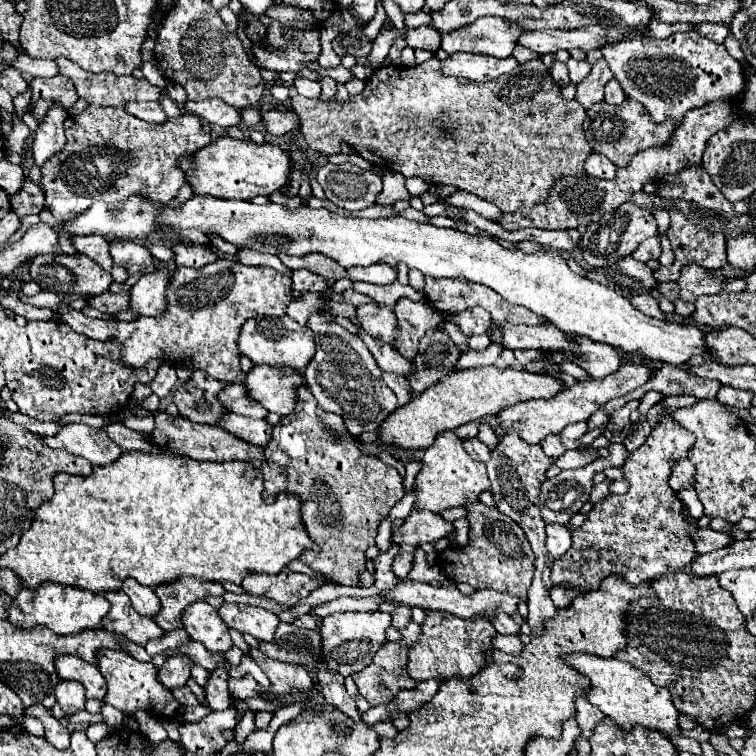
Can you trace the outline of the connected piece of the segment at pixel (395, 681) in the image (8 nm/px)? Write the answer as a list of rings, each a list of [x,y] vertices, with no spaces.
[[[404,639],[396,643],[386,641],[374,655],[372,663],[364,671],[352,675],[360,695],[364,695],[370,705],[390,703],[396,699],[398,691],[412,689],[412,685],[416,685],[416,681],[412,681],[406,671],[406,651],[408,645]]]

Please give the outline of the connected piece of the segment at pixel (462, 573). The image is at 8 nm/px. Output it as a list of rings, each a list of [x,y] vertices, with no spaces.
[[[480,501],[466,503],[464,507],[466,507],[466,519],[470,523],[470,539],[468,539],[468,545],[464,545],[464,547],[446,547],[442,553],[438,553],[438,563],[440,563],[442,571],[446,573],[446,577],[456,583],[470,583],[474,589],[490,587],[490,589],[526,599],[526,591],[528,591],[528,587],[532,583],[532,575],[534,575],[534,553],[530,549],[530,543],[528,543],[524,531],[496,507],[486,507]]]

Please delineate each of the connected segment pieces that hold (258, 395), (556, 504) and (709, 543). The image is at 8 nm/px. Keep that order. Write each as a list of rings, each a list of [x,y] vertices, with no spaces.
[[[254,365],[244,377],[246,393],[266,411],[288,415],[296,405],[296,385],[304,383],[296,369],[276,369],[270,365]]]
[[[614,443],[614,445],[610,445],[610,449],[612,449],[612,453],[610,453],[608,459],[596,459],[588,467],[580,467],[580,469],[572,469],[572,471],[562,471],[560,475],[556,475],[552,479],[546,479],[542,483],[540,511],[542,511],[542,517],[544,517],[546,523],[562,523],[562,525],[566,525],[570,521],[570,517],[574,513],[578,513],[582,509],[582,505],[590,499],[590,491],[594,487],[592,479],[594,479],[596,471],[604,471],[608,467],[620,467],[620,465],[624,465],[622,461],[626,459],[626,449],[622,447],[622,443]]]
[[[710,527],[696,529],[696,531],[692,533],[692,541],[694,541],[696,553],[708,553],[708,551],[716,551],[716,549],[722,549],[724,545],[730,545],[730,543],[732,543],[732,539],[730,539],[726,533],[712,531]]]

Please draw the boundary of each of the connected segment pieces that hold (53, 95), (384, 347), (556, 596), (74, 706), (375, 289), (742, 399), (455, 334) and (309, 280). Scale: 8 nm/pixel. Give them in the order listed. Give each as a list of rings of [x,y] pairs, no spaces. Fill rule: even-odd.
[[[56,75],[50,79],[32,79],[32,105],[36,105],[36,119],[44,117],[48,111],[48,105],[52,101],[58,101],[66,109],[72,109],[78,101],[78,93],[72,85],[72,81],[66,75]]]
[[[360,331],[360,339],[366,343],[366,347],[372,351],[378,367],[382,371],[390,371],[402,377],[410,377],[414,373],[414,361],[402,357],[394,345],[388,345],[384,341],[376,341],[374,337],[368,337],[364,331]]]
[[[554,585],[554,587],[552,587],[552,601],[554,601],[554,605],[556,605],[558,609],[560,609],[560,607],[568,607],[578,593],[580,593],[580,591],[576,591],[574,587]]]
[[[60,681],[56,685],[56,699],[60,703],[60,707],[72,715],[76,711],[84,709],[84,687],[78,681]]]
[[[354,283],[352,285],[354,291],[358,293],[364,293],[364,295],[370,295],[376,303],[380,305],[388,305],[388,307],[394,307],[398,299],[402,297],[408,297],[408,299],[414,299],[414,301],[422,301],[424,297],[418,295],[410,285],[368,285],[368,283]]]
[[[724,385],[724,387],[720,389],[720,393],[716,395],[716,399],[718,399],[722,405],[734,407],[734,409],[750,409],[752,397],[754,397],[754,393],[742,391],[742,389],[734,389],[734,387],[728,387],[728,385]]]
[[[440,323],[438,325],[438,329],[440,331],[446,331],[450,337],[452,337],[452,340],[454,341],[455,345],[464,353],[468,352],[470,350],[469,347],[469,338],[465,336],[461,330],[460,327],[456,327],[454,323]]]
[[[296,269],[292,273],[292,289],[296,295],[300,295],[302,291],[312,291],[312,293],[320,293],[324,289],[328,289],[328,279],[308,271],[308,269]]]

